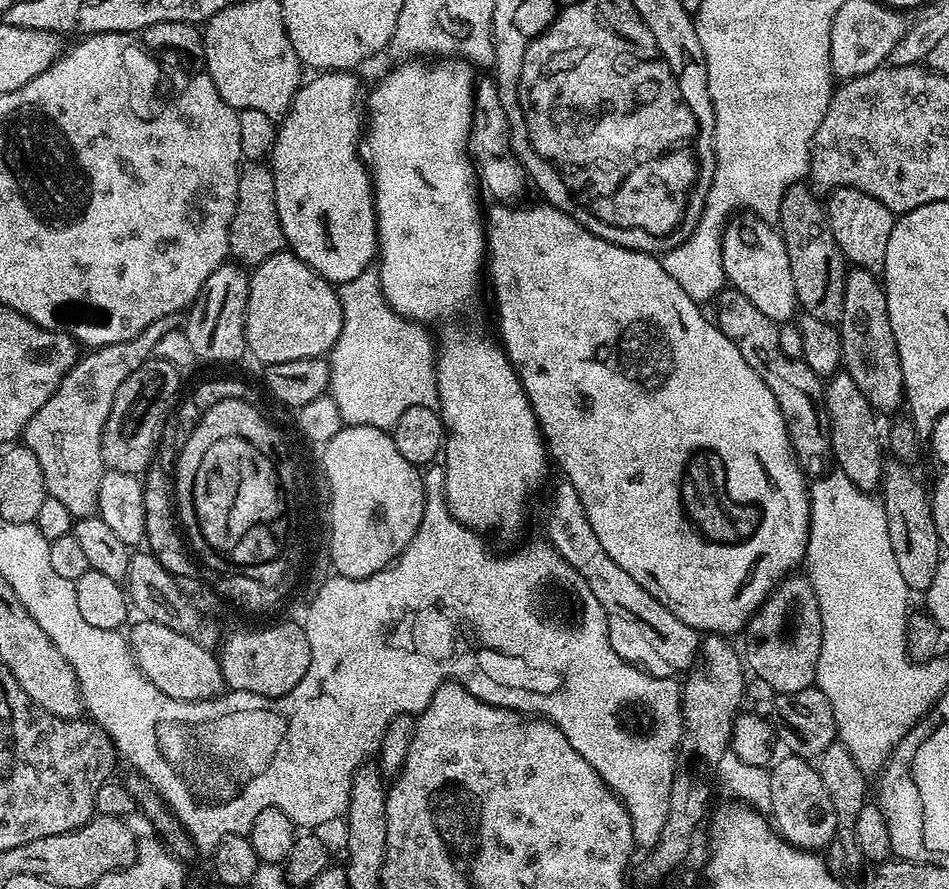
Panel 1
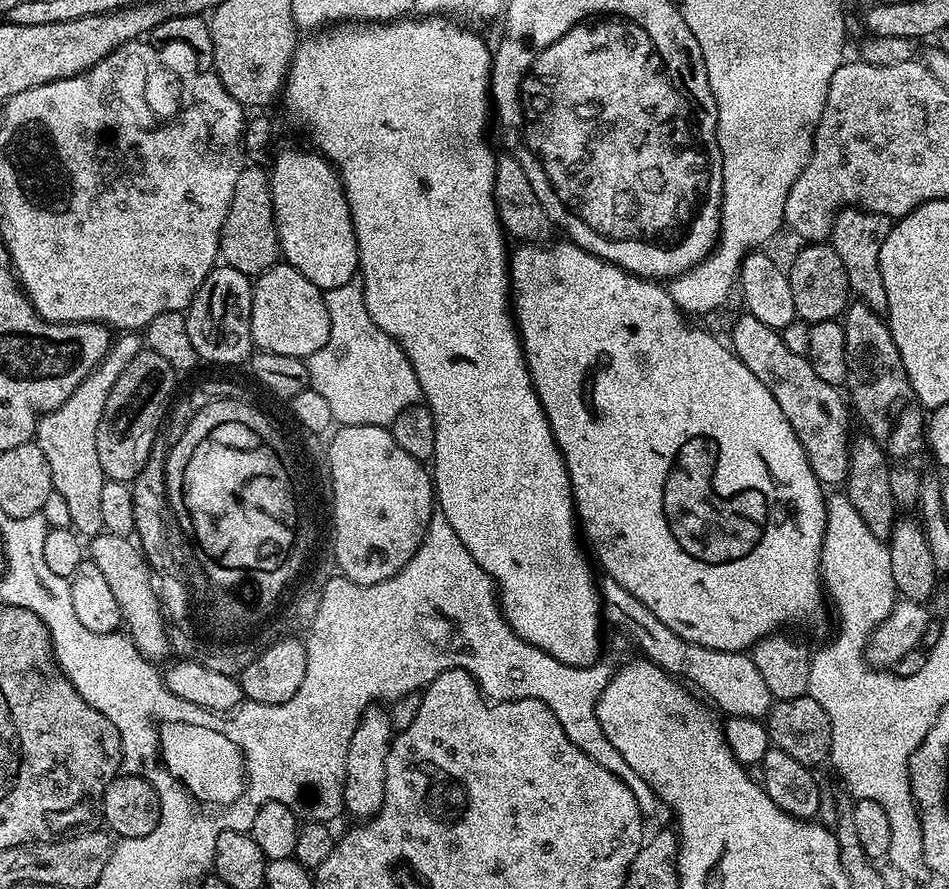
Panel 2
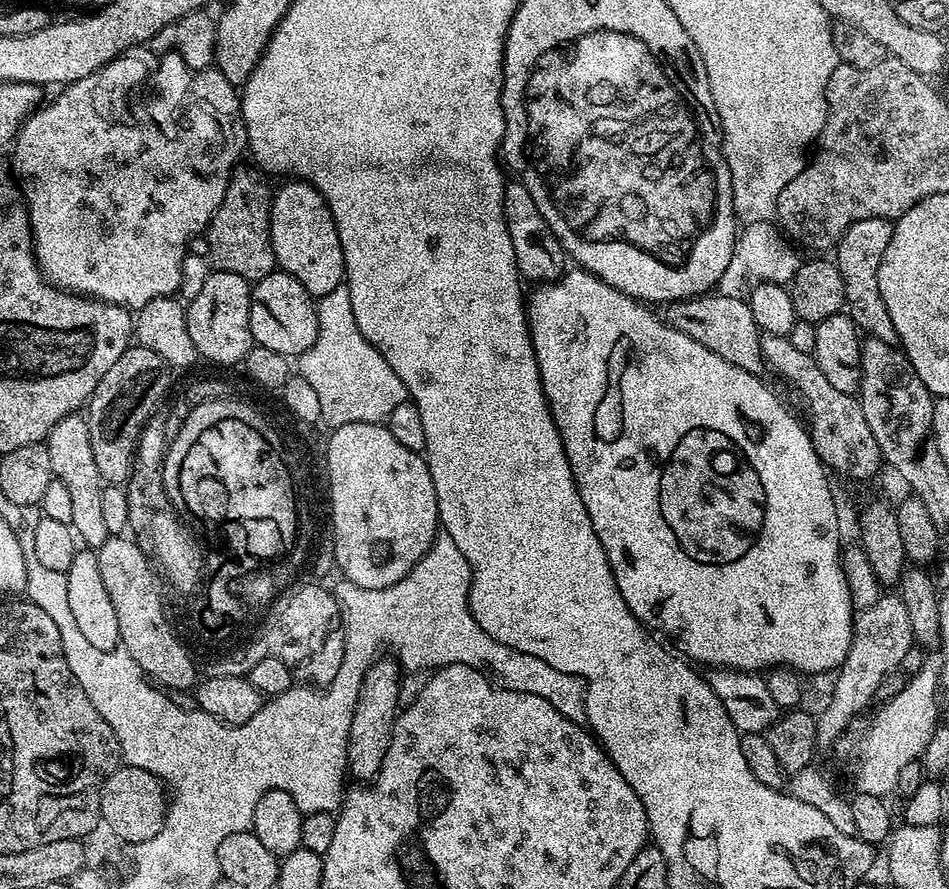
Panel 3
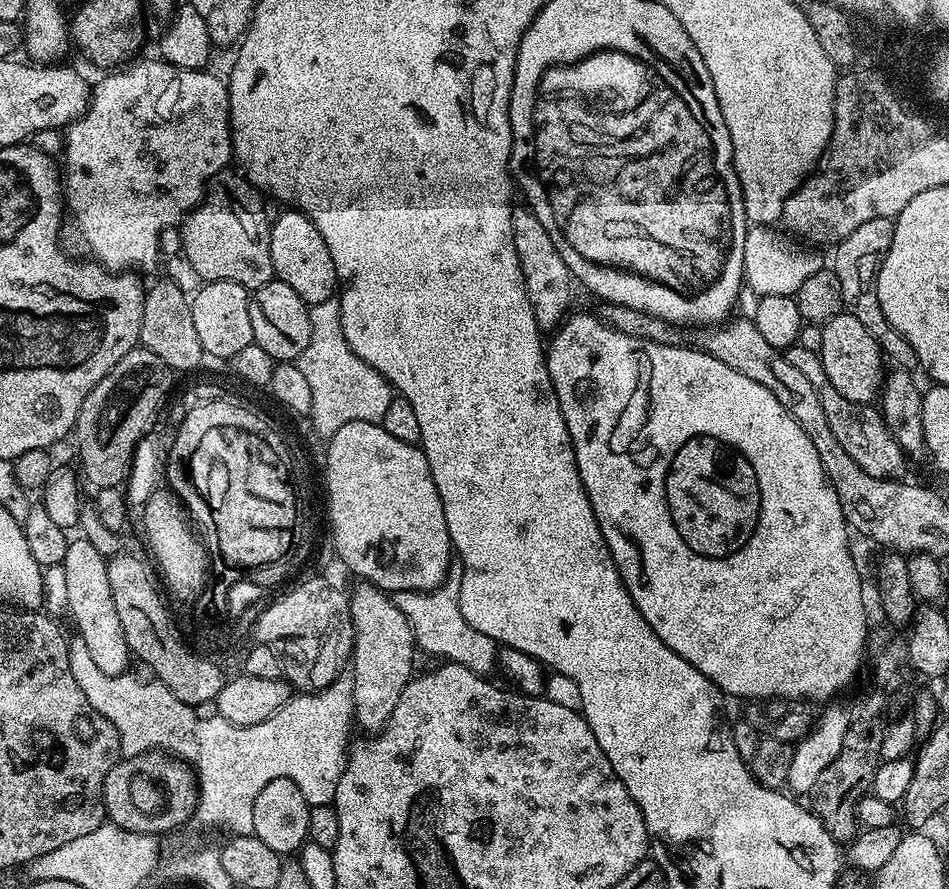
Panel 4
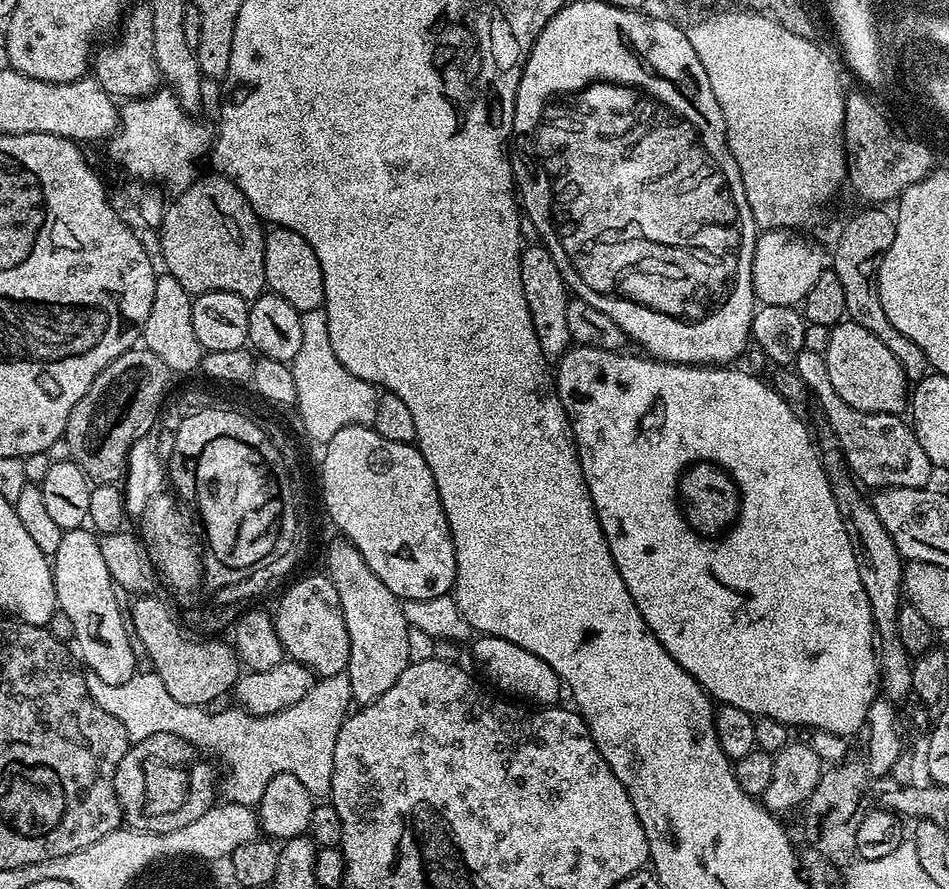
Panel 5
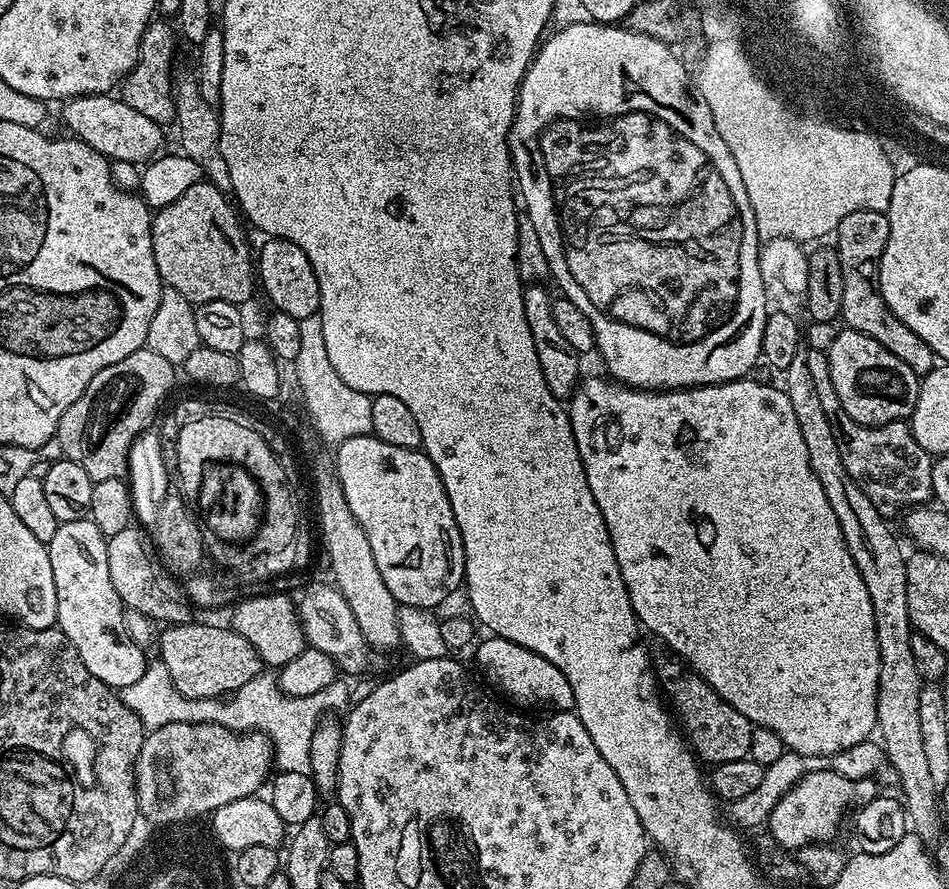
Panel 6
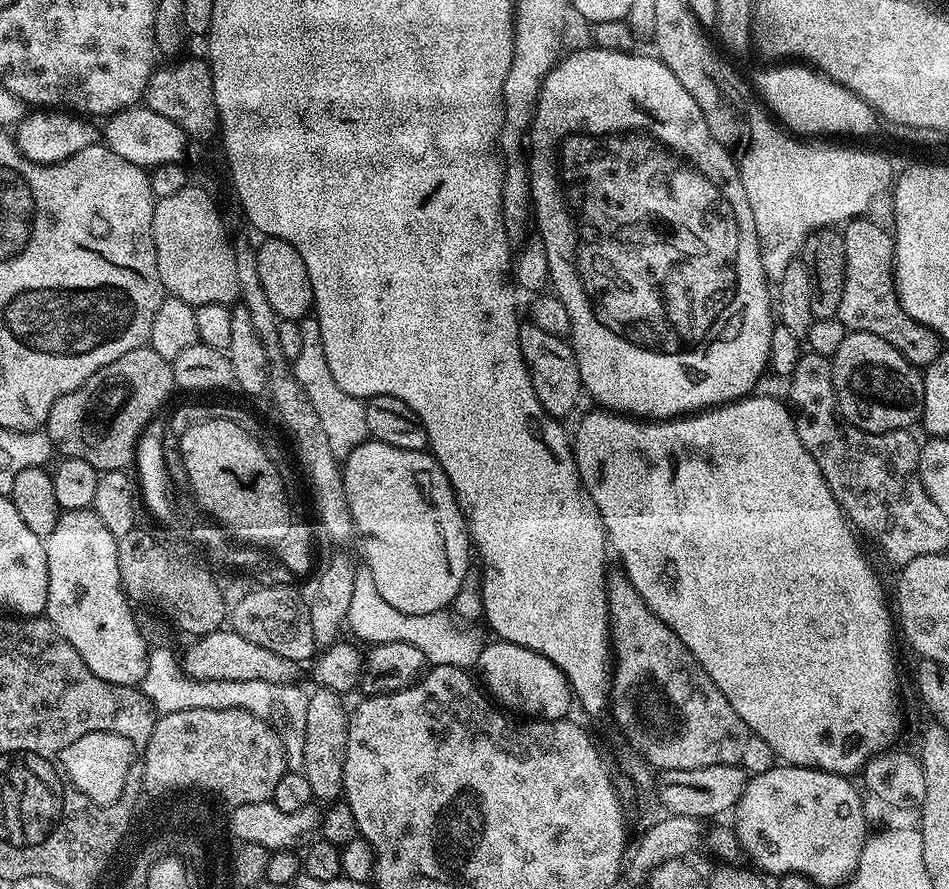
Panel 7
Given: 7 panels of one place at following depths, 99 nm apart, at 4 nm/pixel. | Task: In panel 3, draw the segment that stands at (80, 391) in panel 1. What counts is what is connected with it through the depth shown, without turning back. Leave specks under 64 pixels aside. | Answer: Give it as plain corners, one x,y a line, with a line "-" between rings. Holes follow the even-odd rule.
80,414
62,418
62,422
58,422
48,435
46,443
50,450
53,477
60,480
70,493
70,527
73,533
81,545
92,550
100,548
109,538
102,511
102,490
106,485
102,474
98,474
98,466
94,466
94,450
90,450
87,419

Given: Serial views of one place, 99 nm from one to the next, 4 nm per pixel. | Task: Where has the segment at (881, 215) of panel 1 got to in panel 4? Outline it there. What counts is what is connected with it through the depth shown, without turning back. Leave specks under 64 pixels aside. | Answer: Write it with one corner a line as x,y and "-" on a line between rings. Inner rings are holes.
890,216
870,218
870,222
862,222
862,226
858,226
854,230
854,234
850,234
850,238
835,245
834,270
838,274
838,282
842,286
842,298
847,312
854,318
858,318
858,322
862,322
862,326
866,326
866,330
870,330
870,334
878,342
880,351
891,363
892,360
896,363
893,365
897,369
912,370
917,367
914,350
910,346
910,342
906,342
906,338
902,338
902,334
898,334
898,330
894,330
894,326
890,326
890,322
886,318
886,314
882,314
882,306
878,302
876,279
882,262
890,250
890,242
894,242
895,225
895,219

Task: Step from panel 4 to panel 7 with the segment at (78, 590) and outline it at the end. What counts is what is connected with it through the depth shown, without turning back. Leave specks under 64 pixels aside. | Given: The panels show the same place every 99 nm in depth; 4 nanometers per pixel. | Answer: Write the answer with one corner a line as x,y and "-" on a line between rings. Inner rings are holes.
82,510
61,511
54,530
44,540
46,562
48,563
48,607
46,619
82,654
82,662
98,678
115,684
139,685
146,674
146,649
142,634
138,634
136,617
130,601
124,594
118,574
117,536
110,534
106,526
96,517
96,513

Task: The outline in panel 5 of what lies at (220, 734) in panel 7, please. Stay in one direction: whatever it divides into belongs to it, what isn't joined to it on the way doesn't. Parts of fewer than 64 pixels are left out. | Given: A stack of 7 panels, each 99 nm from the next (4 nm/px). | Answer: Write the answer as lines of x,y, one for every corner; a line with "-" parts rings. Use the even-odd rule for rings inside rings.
154,734
145,740
137,740
129,747
128,753
122,758
122,762
118,762
118,770
114,774
114,790
118,794
118,802
120,803
120,811
123,819
126,821
127,827
130,829
140,829
143,832
170,832
178,830
182,826
194,823
198,818
202,818
202,814
206,814
206,810
213,807
214,801
218,796
218,772
211,768
204,760
199,748
195,748
190,742
186,742
182,738
178,738
174,734

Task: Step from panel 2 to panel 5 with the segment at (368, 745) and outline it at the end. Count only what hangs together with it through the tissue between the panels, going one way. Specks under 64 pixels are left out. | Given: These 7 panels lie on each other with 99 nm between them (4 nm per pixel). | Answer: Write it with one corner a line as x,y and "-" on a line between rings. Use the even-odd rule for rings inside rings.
343,538
333,539
328,548
328,580
338,590
338,602
342,606
342,618
346,622
346,634
350,638
350,658
346,675
350,678
352,699
363,706
382,698
402,670
408,668
410,658
409,625
406,622
404,605
399,596
395,596
366,566
366,558
358,554
358,550
350,541

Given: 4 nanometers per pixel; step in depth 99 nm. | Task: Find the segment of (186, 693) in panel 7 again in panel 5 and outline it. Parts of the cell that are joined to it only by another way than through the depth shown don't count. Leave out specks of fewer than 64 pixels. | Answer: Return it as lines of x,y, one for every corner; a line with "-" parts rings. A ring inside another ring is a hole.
151,670
137,671
135,676
130,678
130,682
122,682
121,684
111,684
110,682
102,682
102,678
98,678
98,674
88,672
84,677
88,693
94,698
94,702
98,702
98,706
102,706
102,710
106,710
106,714
114,714
114,718
118,718
118,722
122,722
122,726
126,726
126,734
129,741
135,742
137,740
145,740
154,734
174,734
178,738
182,738
186,742
190,742
195,748
199,748
201,753
209,754
213,752
218,759
224,760
224,764
228,767
228,773
223,773
222,776
222,796
225,801
233,804
246,804
249,806
259,805
262,798
262,790
266,790
266,782
270,782
270,778
274,778
278,774
285,772
286,774
294,774
294,778
298,778
298,782
302,782
302,786
306,786
306,790
310,790
313,798
324,798
331,793
332,790
332,768
334,767
334,742
338,738
338,730
344,724
345,716
349,715
350,709
353,707
354,701
352,699
352,691
350,690
350,678
346,674
339,676
326,676
317,679
313,683
312,689
303,696
298,702
294,702
294,706
290,706
286,710
282,710
273,716
250,716
247,712
241,710
239,707
231,706
225,712
208,712
212,710
205,710
198,704
183,704
182,702
174,702
174,698
170,698
170,694
166,694
166,686
162,686
162,678
158,678
158,674

